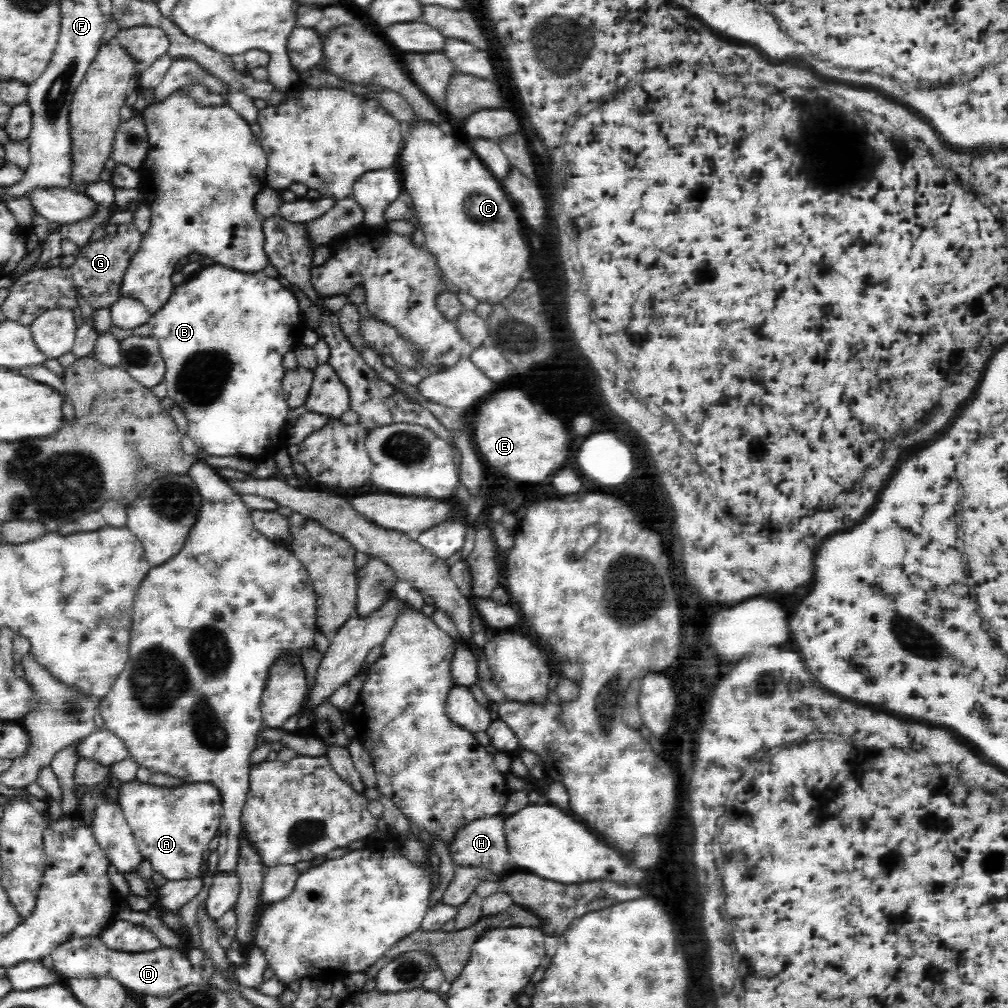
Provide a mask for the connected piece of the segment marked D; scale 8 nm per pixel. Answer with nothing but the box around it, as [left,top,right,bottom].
[51,937,192,998]

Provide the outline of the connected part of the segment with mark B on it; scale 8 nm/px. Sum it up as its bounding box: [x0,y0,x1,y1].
[147,263,306,460]

